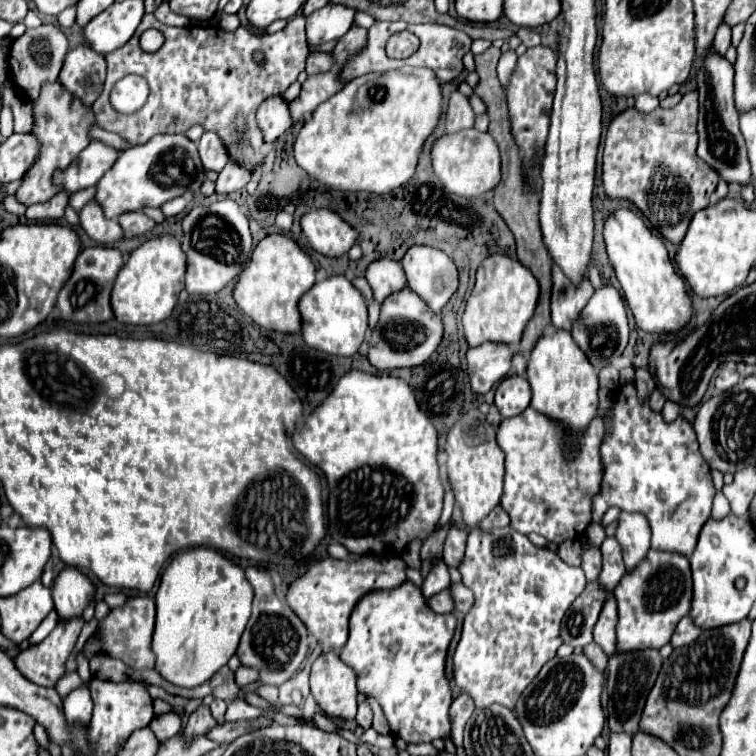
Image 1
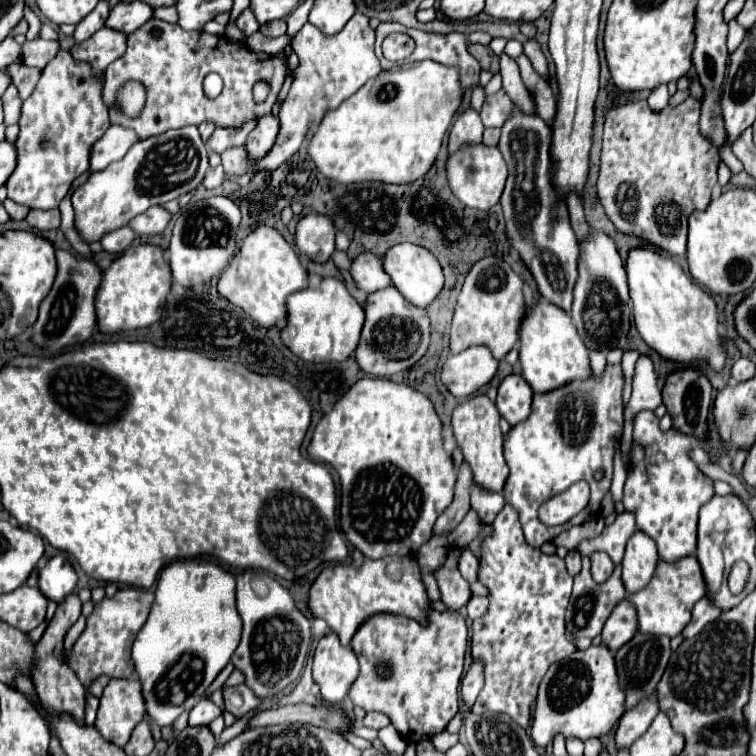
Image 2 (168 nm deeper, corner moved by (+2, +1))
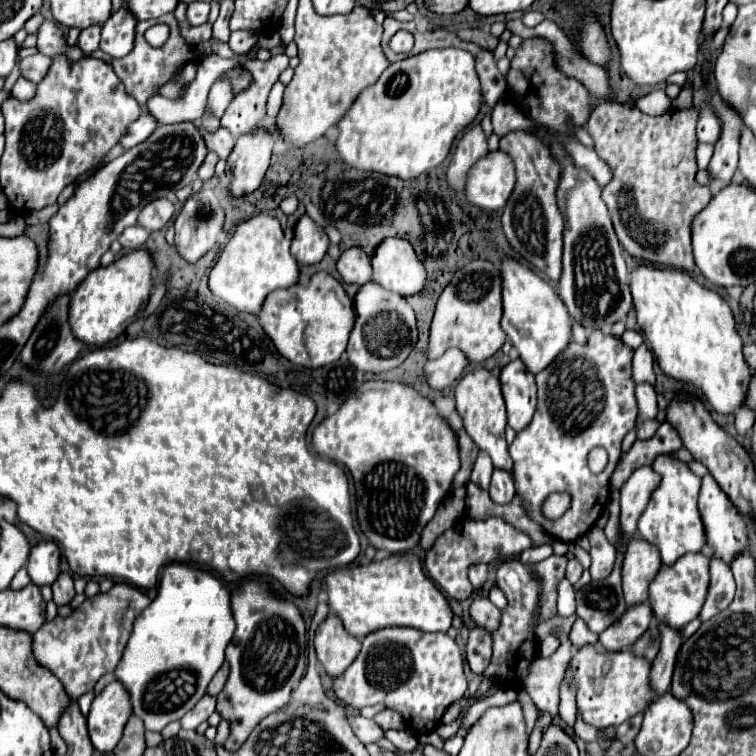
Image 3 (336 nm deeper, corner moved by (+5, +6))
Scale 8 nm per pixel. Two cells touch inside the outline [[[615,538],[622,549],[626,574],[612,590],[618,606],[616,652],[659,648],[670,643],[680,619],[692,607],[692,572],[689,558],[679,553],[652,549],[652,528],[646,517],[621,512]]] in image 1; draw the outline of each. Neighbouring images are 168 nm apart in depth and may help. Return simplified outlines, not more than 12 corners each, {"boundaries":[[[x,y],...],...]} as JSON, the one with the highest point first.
{"boundaries":[[[621,512],[615,538],[626,572],[652,549],[646,517]],[[650,549],[612,590],[616,652],[670,643],[689,558]]]}

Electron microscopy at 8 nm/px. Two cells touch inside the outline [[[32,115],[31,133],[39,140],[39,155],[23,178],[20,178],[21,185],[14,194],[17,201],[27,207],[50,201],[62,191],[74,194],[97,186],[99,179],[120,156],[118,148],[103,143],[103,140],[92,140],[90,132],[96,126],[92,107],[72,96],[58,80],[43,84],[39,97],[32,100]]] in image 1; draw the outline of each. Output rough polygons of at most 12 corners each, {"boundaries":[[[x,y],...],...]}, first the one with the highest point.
{"boundaries":[[[58,80],[32,100],[39,155],[14,194],[27,207],[64,190],[55,172],[91,143],[92,107]],[[94,139],[54,182],[74,194],[97,186],[120,150]]]}

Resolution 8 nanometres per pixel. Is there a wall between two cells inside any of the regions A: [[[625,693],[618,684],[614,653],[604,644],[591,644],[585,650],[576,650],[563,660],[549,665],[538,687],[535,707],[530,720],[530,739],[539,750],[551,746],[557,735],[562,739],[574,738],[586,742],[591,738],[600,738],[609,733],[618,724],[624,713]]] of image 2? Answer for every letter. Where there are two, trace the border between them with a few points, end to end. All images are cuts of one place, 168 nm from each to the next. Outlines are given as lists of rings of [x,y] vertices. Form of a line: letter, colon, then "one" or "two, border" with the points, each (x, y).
A: one

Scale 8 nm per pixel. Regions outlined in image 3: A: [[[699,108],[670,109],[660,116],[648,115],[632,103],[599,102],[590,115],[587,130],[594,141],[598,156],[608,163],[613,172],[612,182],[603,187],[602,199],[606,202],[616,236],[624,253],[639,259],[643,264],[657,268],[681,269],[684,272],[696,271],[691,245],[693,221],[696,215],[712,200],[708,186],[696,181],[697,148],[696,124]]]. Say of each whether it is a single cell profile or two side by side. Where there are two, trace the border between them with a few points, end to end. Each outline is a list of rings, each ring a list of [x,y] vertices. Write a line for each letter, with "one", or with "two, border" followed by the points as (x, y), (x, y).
A: one

